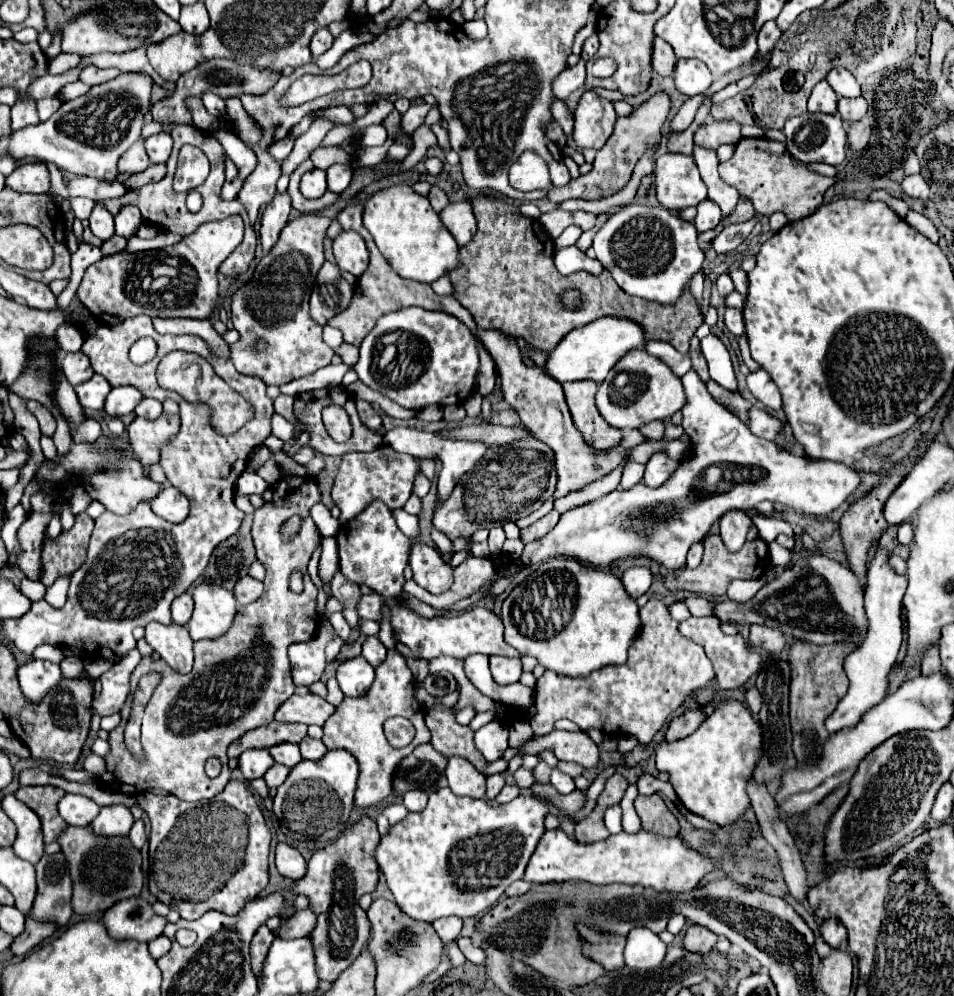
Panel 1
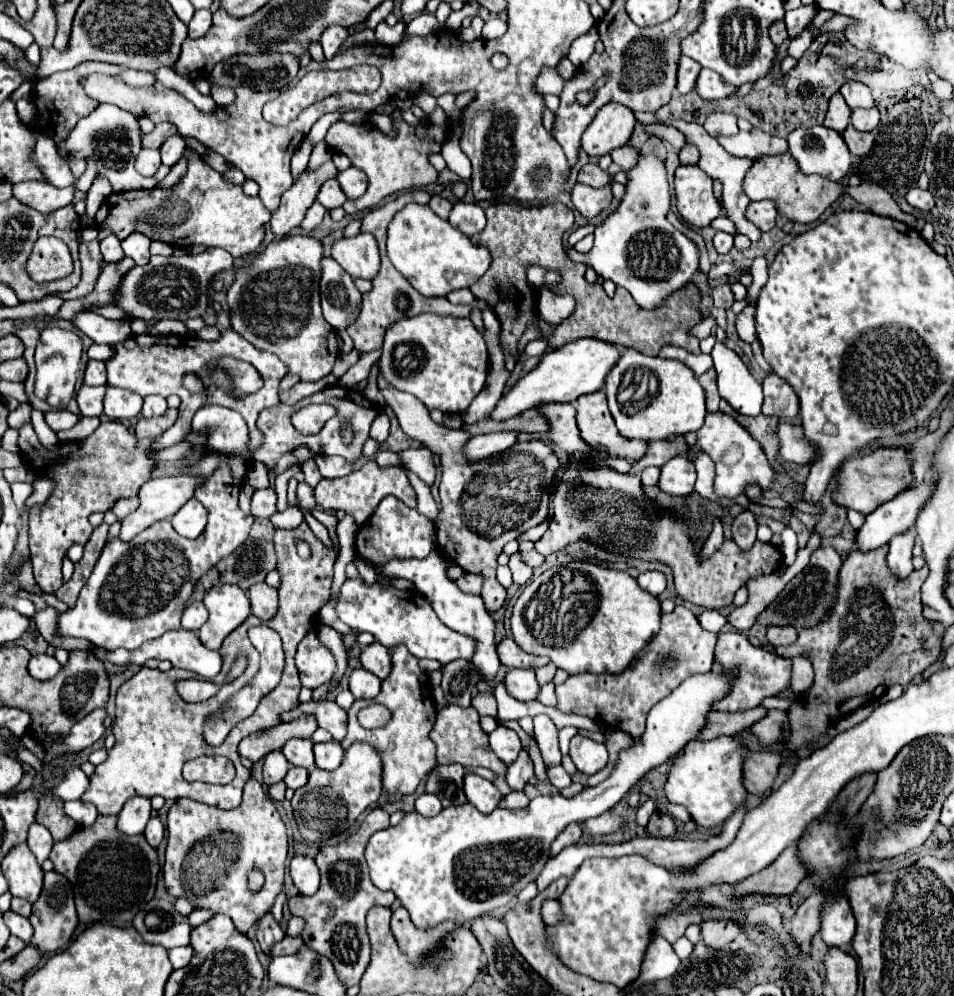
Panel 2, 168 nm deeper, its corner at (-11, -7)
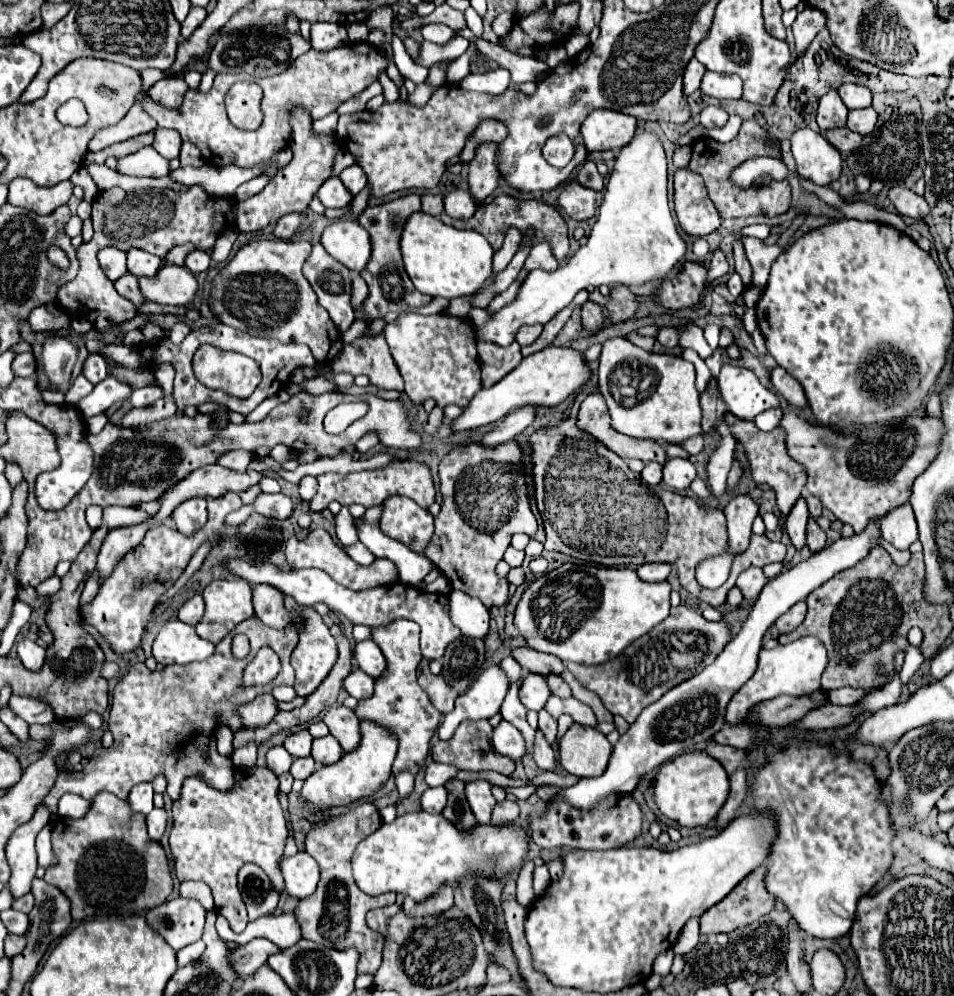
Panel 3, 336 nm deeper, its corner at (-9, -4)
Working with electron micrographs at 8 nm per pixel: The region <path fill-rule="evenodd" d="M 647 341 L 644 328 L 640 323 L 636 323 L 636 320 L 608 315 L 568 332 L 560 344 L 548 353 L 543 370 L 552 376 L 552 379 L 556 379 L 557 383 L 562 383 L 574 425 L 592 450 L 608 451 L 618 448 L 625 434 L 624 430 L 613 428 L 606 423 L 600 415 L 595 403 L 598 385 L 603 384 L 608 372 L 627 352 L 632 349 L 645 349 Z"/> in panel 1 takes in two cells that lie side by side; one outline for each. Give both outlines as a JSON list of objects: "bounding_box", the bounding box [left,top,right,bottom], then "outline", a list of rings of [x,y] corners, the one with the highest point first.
[{"bounding_box":[545,315,648,385],"outline":[[[608,315],[599,320],[575,328],[566,334],[560,344],[549,352],[545,368],[557,383],[573,383],[578,380],[593,380],[597,385],[603,384],[608,372],[612,370],[620,359],[632,349],[645,349],[648,339],[645,330],[636,320]]]},{"bounding_box":[562,380,625,451],"outline":[[[578,380],[562,383],[562,386],[574,425],[585,443],[597,451],[618,448],[625,431],[613,428],[600,415],[595,403],[597,383],[593,380]]]}]

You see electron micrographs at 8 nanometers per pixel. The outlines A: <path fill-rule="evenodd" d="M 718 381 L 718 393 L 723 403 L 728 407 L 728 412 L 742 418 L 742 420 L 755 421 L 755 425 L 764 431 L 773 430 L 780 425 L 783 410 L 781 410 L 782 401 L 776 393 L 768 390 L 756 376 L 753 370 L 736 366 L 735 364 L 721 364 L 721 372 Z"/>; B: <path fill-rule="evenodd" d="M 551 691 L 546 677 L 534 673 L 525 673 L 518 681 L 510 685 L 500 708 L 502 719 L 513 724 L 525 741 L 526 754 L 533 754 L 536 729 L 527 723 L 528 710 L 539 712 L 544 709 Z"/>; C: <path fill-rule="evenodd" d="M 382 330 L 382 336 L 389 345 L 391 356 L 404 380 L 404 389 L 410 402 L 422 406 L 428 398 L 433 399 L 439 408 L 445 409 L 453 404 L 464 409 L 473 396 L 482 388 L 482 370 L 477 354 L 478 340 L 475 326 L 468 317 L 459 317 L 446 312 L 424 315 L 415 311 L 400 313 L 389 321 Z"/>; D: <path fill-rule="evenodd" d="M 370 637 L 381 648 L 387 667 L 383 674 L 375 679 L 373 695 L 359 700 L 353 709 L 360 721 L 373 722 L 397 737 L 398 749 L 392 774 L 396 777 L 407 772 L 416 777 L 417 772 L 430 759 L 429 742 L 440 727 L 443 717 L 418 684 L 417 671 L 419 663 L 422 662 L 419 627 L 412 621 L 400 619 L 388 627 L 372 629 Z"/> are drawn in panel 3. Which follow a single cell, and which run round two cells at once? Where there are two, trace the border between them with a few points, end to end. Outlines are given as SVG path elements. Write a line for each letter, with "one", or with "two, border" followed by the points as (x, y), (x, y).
A: two, border (780, 409), (768, 407), (761, 411), (754, 420)
B: two, border (521, 677), (517, 688), (518, 699), (528, 709)
C: one
D: one

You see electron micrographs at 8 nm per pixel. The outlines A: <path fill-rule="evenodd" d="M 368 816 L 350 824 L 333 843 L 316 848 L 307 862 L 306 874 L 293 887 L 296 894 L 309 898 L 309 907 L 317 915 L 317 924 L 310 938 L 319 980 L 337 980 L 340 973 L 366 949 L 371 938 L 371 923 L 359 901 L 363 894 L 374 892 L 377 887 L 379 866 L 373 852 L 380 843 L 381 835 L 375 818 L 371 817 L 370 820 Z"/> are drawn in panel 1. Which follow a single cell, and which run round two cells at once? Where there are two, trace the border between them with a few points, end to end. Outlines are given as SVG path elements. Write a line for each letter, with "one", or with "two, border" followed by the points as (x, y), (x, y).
A: one

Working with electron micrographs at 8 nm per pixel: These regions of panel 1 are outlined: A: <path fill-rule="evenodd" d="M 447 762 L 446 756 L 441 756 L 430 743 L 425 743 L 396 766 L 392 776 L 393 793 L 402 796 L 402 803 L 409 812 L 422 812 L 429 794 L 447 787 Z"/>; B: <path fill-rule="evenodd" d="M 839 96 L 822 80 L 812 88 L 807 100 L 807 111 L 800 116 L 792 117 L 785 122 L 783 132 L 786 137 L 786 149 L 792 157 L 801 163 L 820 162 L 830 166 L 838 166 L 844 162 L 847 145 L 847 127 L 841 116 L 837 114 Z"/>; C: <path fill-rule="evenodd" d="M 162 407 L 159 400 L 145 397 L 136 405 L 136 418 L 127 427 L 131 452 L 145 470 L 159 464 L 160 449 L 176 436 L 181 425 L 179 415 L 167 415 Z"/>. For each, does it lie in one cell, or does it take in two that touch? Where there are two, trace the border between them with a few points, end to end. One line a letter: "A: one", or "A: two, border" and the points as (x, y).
A: two, border (401, 795), (410, 789), (422, 789), (428, 795)
B: two, border (807, 112), (819, 111), (836, 114)
C: two, border (162, 413), (155, 419), (143, 416), (136, 417)

